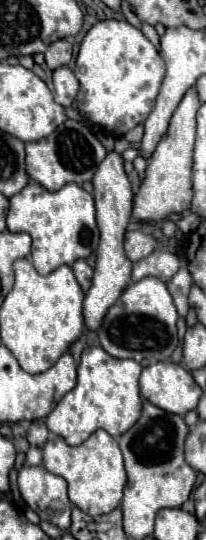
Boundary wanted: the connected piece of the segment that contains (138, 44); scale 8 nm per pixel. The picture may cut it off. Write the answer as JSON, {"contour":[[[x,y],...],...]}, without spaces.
{"contour":[[[99,21],[85,35],[75,61],[75,77],[81,85],[77,93],[79,111],[91,123],[121,137],[147,119],[155,105],[163,75],[165,65],[159,51],[139,29],[127,21]]]}

